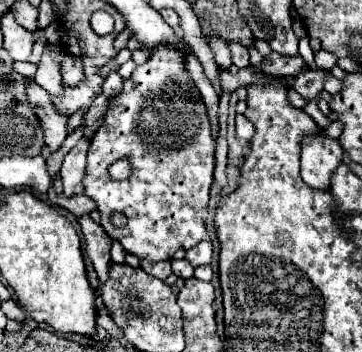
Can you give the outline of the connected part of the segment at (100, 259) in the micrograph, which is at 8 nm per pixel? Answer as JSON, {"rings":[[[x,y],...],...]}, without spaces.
{"rings":[[[89,215],[79,217],[79,225],[81,225],[83,237],[85,237],[85,255],[91,259],[91,263],[99,275],[99,281],[103,283],[107,279],[107,265],[111,261],[111,257],[109,257],[111,239],[107,237],[105,229],[99,223],[95,223]]]}

